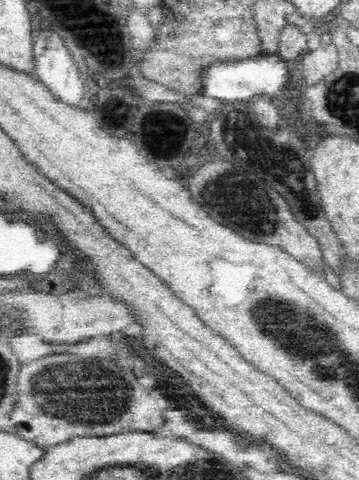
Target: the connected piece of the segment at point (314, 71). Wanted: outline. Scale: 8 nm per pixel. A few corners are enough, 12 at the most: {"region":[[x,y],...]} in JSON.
{"region":[[334,43],[307,50],[299,59],[304,85],[336,70]]}

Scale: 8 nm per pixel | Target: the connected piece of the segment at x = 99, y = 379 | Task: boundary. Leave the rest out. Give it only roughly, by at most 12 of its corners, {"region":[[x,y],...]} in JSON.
{"region":[[19,362],[10,421],[48,449],[160,426],[172,401],[130,370]]}

